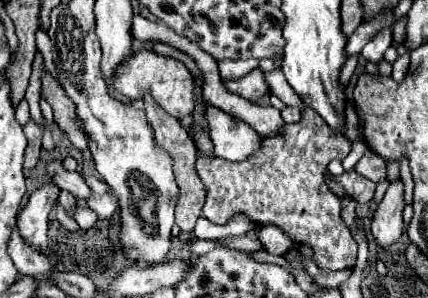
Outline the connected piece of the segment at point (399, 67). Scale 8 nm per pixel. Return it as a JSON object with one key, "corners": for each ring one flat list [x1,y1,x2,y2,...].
{"corners":[[400,55,396,61,392,64,392,78,396,82,401,82,407,75,410,66,410,55]]}

